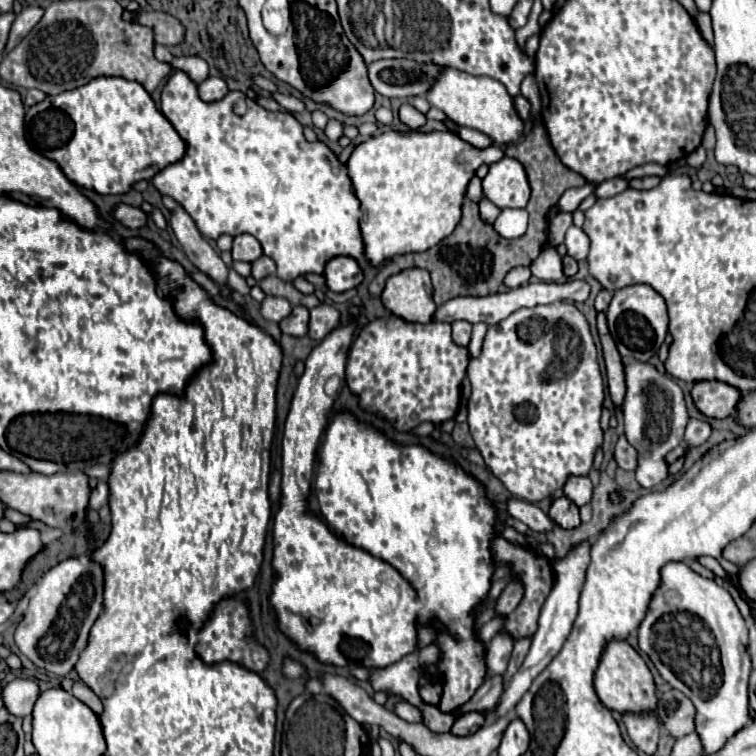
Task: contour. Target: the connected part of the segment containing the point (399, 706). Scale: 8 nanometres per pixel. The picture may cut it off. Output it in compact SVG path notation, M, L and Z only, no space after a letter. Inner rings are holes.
M403 699L393 705L393 713L399 715L401 719L405 719L407 723L419 723L419 721L421 721L421 711L419 711L417 707L409 705L409 703L403 701Z

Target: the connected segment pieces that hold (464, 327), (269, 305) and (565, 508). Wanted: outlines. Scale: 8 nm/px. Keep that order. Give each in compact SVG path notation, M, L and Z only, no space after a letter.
M455 321L455 323L451 323L451 327L453 327L453 341L457 345L465 345L467 347L467 343L471 339L471 323Z
M267 297L261 303L263 317L269 319L269 321L275 321L275 323L283 321L285 317L289 317L291 315L291 309L293 309L291 303L287 299L283 299L283 297Z
M559 497L553 501L549 509L549 517L563 529L575 529L581 525L579 521L579 507L571 503L567 497Z

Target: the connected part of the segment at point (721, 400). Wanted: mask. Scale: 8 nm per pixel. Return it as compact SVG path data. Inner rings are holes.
M699 381L691 389L691 397L697 409L715 419L725 419L735 415L735 403L739 403L739 391L727 383L719 381Z

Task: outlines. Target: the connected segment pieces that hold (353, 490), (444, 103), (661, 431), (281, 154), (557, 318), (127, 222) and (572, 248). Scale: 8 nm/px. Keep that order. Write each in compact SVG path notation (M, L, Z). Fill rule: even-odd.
M349 413L335 415L325 431L313 487L319 511L337 535L391 563L413 585L417 591L419 623L427 625L431 617L437 617L447 627L447 633L439 633L437 639L441 647L439 671L443 675L439 709L451 713L451 703L467 703L473 689L479 689L485 681L485 645L475 639L471 617L471 609L487 597L493 573L489 543L495 537L495 509L485 499L483 487L449 459L441 459L421 445L399 447Z
M449 67L445 69L445 73L441 73L437 83L431 87L431 91L425 97L429 99L433 107L441 109L451 121L485 133L499 147L517 143L523 135L523 121L515 111L513 97L507 93L503 83L499 83L497 79L475 77L475 75Z
M623 363L625 367L625 401L623 401L623 421L625 421L625 435L629 443L639 451L639 465L637 465L637 481L641 487L651 489L663 483L669 477L665 455L673 447L683 441L685 427L689 421L687 403L683 389L673 381L671 375L659 373L651 363Z
M175 71L161 91L161 111L171 121L175 131L185 139L187 153L181 161L159 171L151 183L161 195L175 199L195 221L197 229L207 239L217 239L223 233L251 233L259 239L263 253L277 263L277 277L295 281L299 275L323 275L327 259L347 255L363 259L363 237L359 231L359 199L351 187L351 177L345 165L329 155L335 155L323 141L309 143L301 123L291 113L269 113L241 91L231 91L219 103L199 99L195 83L187 73ZM243 99L247 109L243 115L233 111L233 101Z
M549 303L549 305L539 305L539 307L531 307L531 309L519 309L515 313L511 313L507 319L499 321L497 325L491 325L487 331L487 337L483 341L483 351L479 357L471 359L469 367L467 367L467 375L471 381L471 399L469 399L469 429L471 429L471 437L481 453L481 457L485 459L485 465L489 467L489 471L503 481L503 485L509 489L509 493L513 497L525 499L525 501L541 501L545 497L549 497L555 489L561 489L563 483L567 481L569 475L587 475L591 465L593 465L593 455L597 451L597 447L603 443L603 431L599 427L599 419L601 419L601 407L603 407L603 379L601 379L601 371L599 371L599 363L597 363L597 349L593 343L593 337L589 333L589 325L587 319L583 317L583 313L573 305L573 303Z
M119 203L119 205L111 211L111 215L113 215L121 225L125 225L125 227L129 227L129 229L139 229L139 227L143 227L143 225L145 225L145 219L147 219L147 215L145 215L141 209L131 207L131 205L125 205L125 203Z
M571 225L567 229L567 235L565 235L565 245L567 245L567 253L575 261L587 259L587 255L589 255L589 237L583 233L583 229Z

